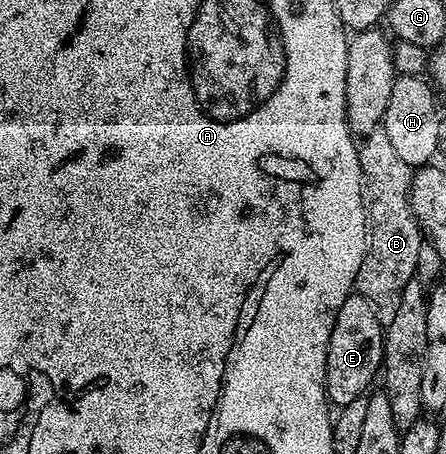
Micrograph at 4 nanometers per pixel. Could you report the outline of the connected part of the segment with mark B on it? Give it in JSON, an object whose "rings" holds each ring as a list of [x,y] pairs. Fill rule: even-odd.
{"rings":[[[374,130],[361,141],[358,147],[358,159],[362,165],[362,189],[366,200],[368,215],[368,241],[366,255],[360,264],[360,272],[354,285],[356,293],[364,296],[383,324],[389,324],[400,308],[404,288],[415,281],[418,273],[416,259],[420,256],[420,244],[424,235],[410,203],[410,185],[414,179],[414,170],[404,164],[388,140],[386,131]]]}

